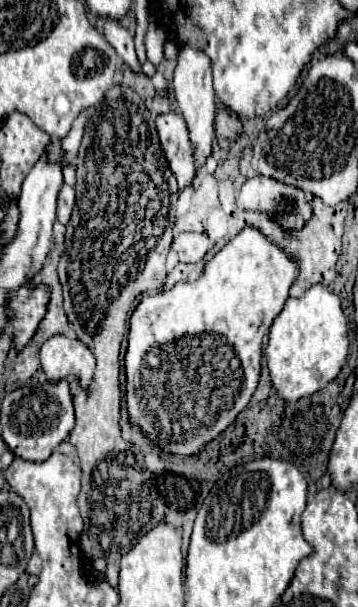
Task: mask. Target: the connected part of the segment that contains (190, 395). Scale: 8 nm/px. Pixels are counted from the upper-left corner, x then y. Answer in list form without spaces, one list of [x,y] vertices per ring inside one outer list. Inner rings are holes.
[[[246,226],[244,230],[240,230],[204,268],[204,274],[196,280],[196,282],[180,282],[170,290],[158,292],[154,296],[144,296],[142,302],[138,304],[138,308],[132,314],[130,320],[130,336],[128,336],[128,352],[124,358],[126,364],[126,402],[128,402],[128,412],[130,412],[130,420],[132,424],[140,426],[146,436],[154,442],[158,442],[158,446],[164,452],[170,454],[182,454],[182,456],[190,456],[196,454],[206,442],[210,442],[212,438],[216,438],[222,430],[226,430],[226,426],[246,408],[246,404],[250,402],[250,396],[254,394],[256,386],[258,386],[258,378],[260,378],[260,360],[262,360],[262,338],[264,334],[268,334],[274,318],[282,312],[286,300],[288,300],[288,292],[290,286],[294,284],[298,274],[298,260],[292,258],[284,248],[280,248],[278,244],[274,244],[268,236],[264,236],[258,228],[254,226]],[[228,344],[234,350],[236,356],[228,356]]]

